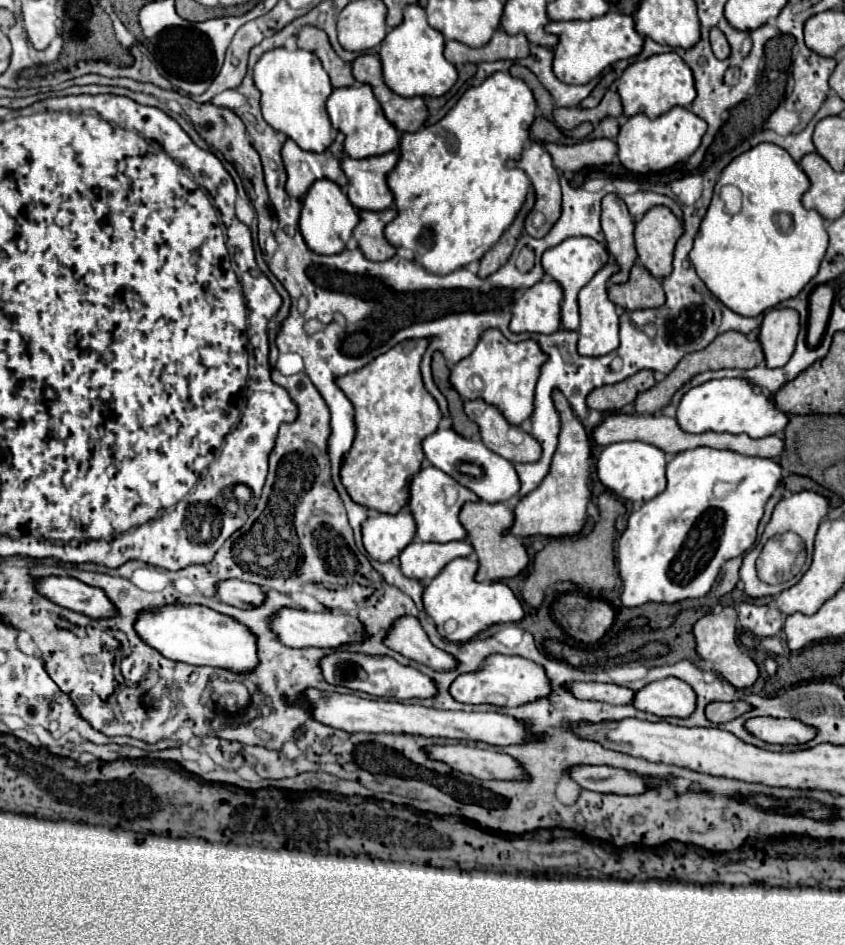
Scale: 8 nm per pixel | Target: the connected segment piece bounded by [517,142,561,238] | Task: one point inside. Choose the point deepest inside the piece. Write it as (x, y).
(535, 161)

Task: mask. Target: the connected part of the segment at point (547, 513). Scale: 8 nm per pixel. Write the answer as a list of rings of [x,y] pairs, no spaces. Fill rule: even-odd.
[[[553,398],[553,402],[561,416],[559,446],[545,480],[515,506],[513,536],[573,536],[581,532],[587,518],[587,504],[591,500],[591,440],[569,402],[565,398]]]

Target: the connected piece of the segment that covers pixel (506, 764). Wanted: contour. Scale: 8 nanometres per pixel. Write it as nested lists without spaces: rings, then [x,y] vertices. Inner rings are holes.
[[[453,744],[453,746],[433,746],[427,748],[429,756],[447,762],[453,770],[471,774],[479,780],[529,780],[527,770],[513,756],[503,752],[481,750],[477,746]]]

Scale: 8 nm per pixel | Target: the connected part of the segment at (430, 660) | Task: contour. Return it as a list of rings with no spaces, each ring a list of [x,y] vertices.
[[[403,616],[393,624],[391,634],[387,636],[387,646],[401,652],[403,656],[429,666],[431,670],[449,672],[459,666],[457,658],[453,658],[449,652],[439,650],[427,640],[425,630],[421,628],[419,620],[413,616]]]

